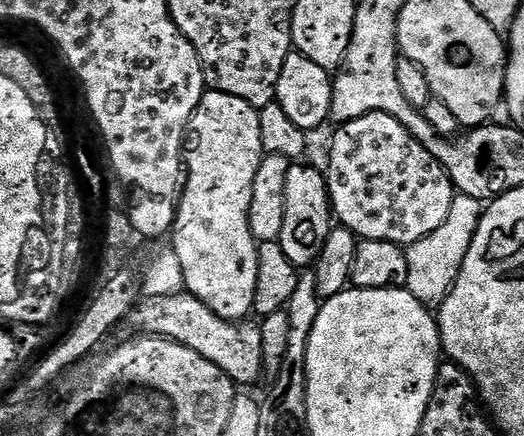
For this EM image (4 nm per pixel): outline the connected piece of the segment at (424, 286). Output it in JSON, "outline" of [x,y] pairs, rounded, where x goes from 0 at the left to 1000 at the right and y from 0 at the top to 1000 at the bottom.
{"outline":[[[876,443],[865,445],[859,489],[844,507],[844,516],[836,516],[836,525],[828,525],[828,534],[805,544],[805,553],[779,564],[773,583],[779,610],[775,663],[800,695],[832,700],[840,688],[851,683],[855,665],[863,661],[878,624],[882,599],[887,596],[901,537],[912,525],[918,491],[918,459]]]}

